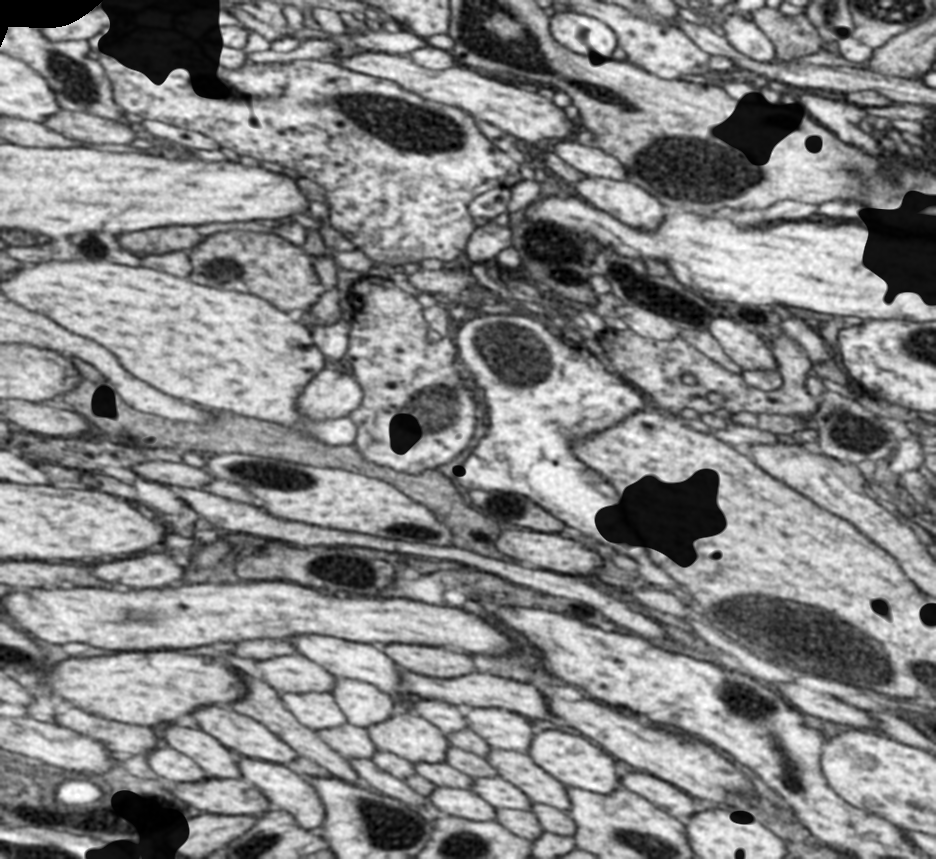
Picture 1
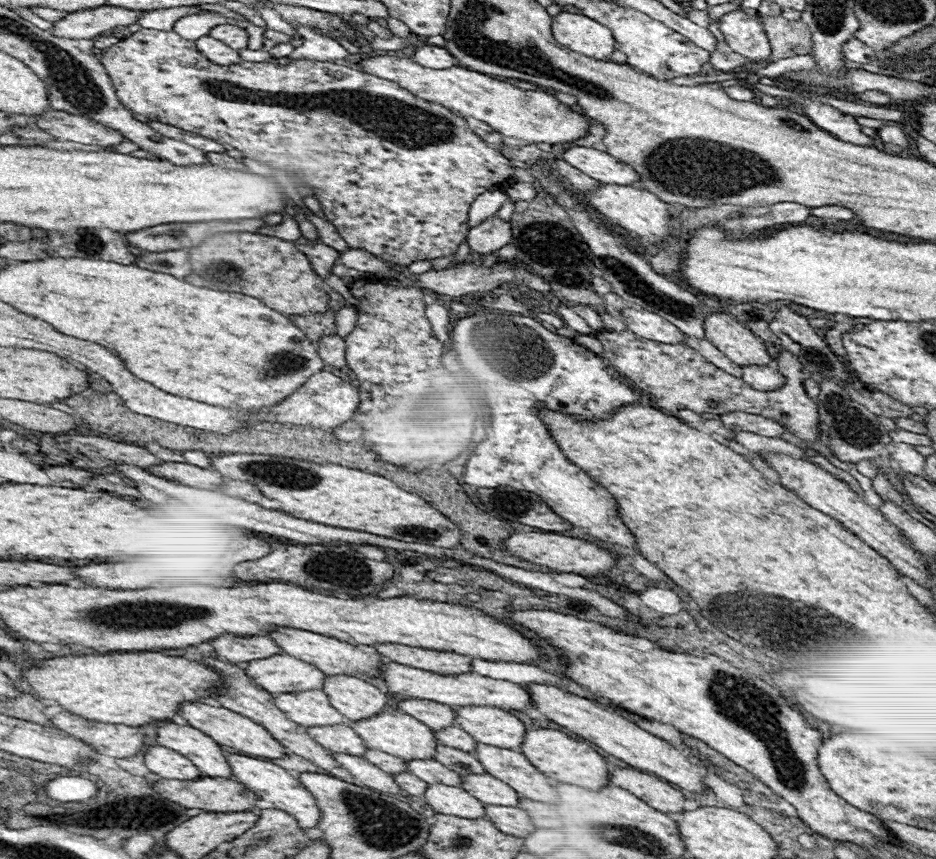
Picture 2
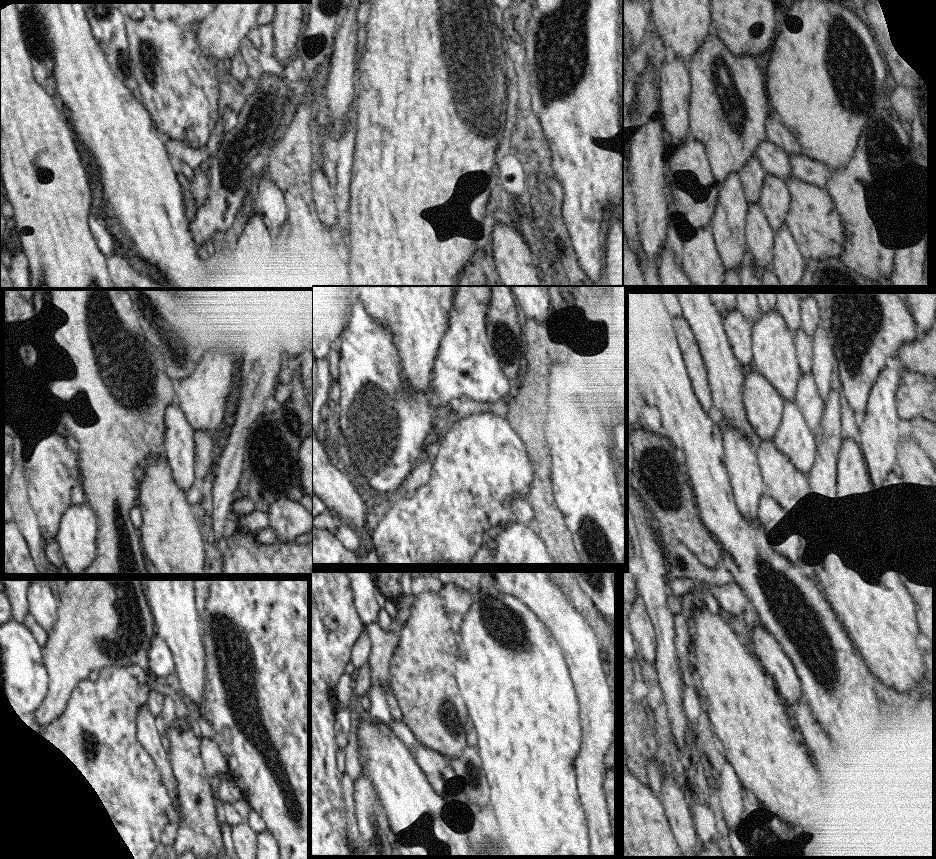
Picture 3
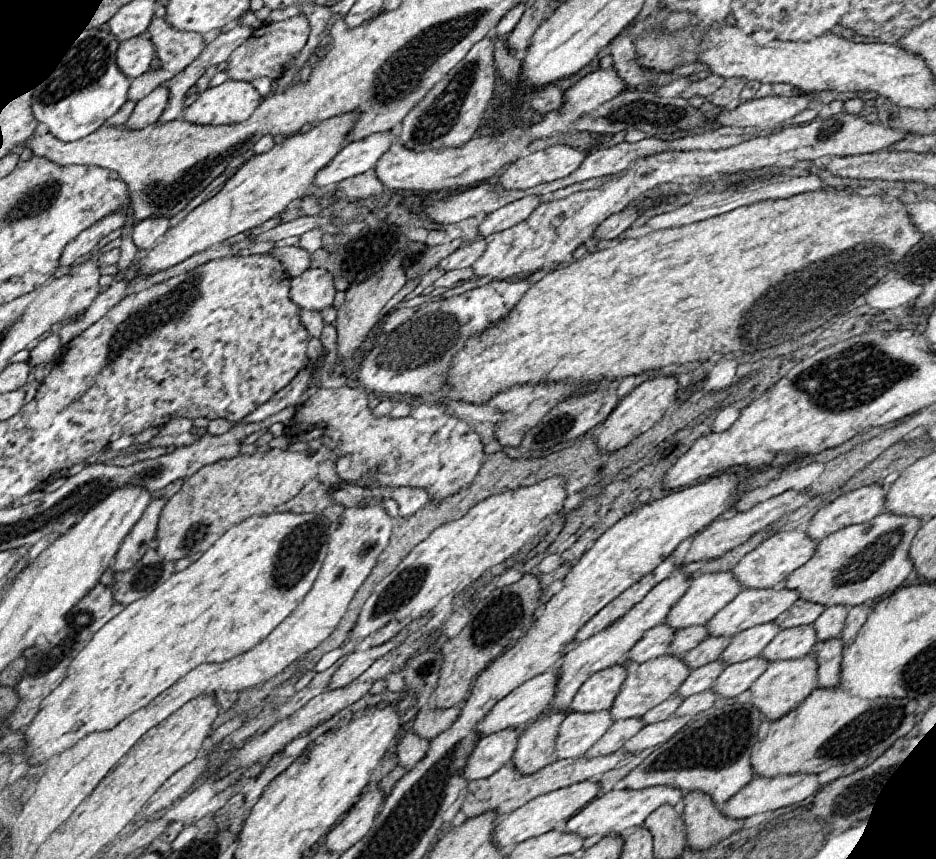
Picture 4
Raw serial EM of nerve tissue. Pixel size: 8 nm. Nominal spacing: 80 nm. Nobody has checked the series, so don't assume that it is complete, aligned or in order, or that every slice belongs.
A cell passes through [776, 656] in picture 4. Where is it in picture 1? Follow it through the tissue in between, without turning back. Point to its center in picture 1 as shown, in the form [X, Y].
[525, 824]

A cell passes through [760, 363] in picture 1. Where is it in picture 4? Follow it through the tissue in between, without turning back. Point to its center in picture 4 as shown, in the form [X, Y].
[552, 162]

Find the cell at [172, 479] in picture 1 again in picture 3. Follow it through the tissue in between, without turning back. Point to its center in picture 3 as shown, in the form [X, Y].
[639, 619]

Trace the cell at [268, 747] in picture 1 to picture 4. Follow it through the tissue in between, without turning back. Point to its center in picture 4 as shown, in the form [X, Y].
[539, 815]

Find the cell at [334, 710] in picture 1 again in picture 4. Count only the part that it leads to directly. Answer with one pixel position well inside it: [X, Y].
[579, 733]

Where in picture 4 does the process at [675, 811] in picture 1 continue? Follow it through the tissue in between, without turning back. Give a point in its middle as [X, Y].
[860, 505]

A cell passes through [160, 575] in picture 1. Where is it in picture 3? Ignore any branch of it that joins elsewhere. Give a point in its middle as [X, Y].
[785, 675]

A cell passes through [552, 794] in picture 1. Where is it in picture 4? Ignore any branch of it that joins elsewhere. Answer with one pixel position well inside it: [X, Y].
[751, 606]

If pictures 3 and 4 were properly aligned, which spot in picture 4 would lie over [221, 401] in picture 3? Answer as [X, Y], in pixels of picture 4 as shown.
[403, 183]

